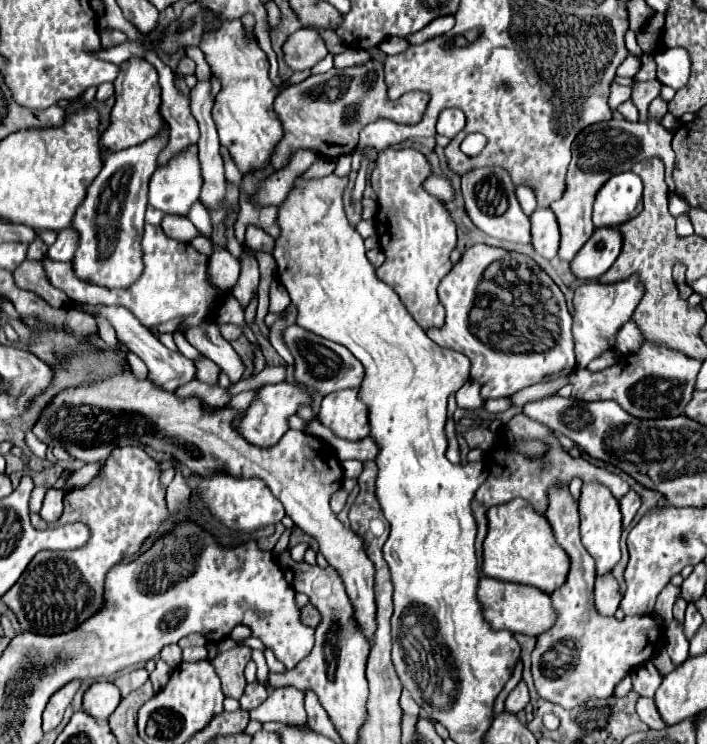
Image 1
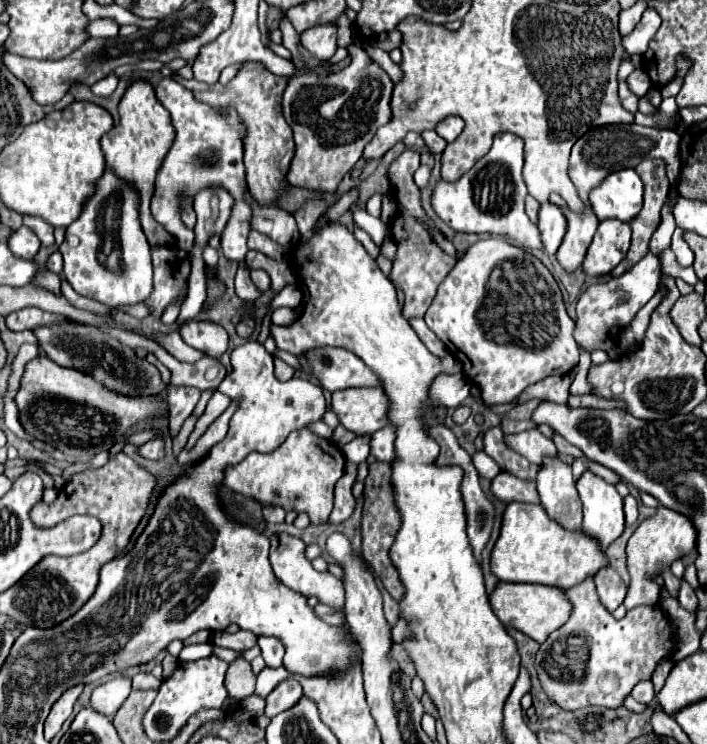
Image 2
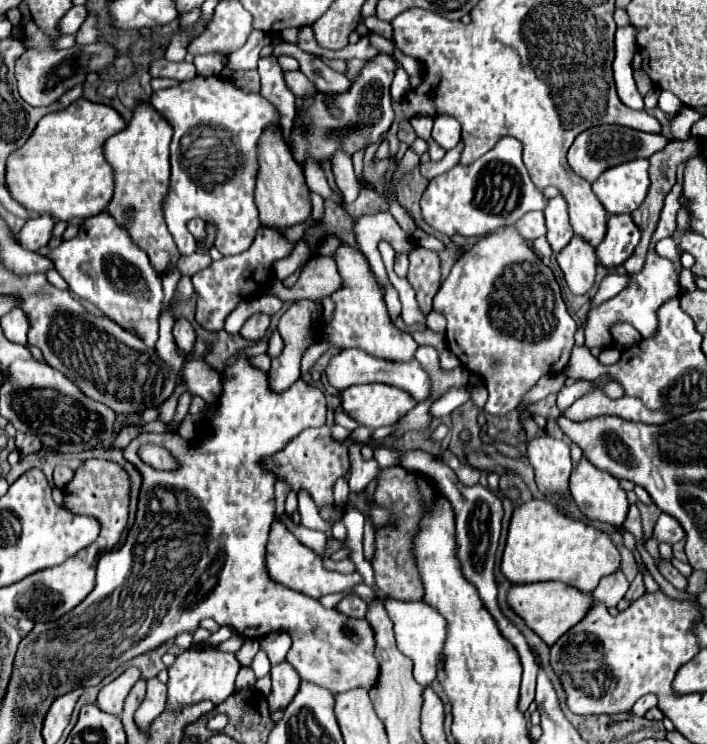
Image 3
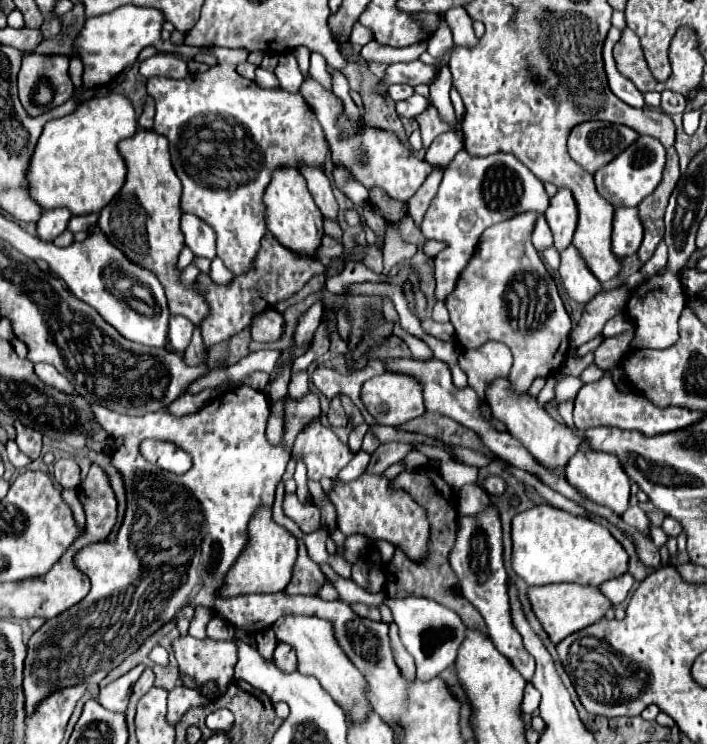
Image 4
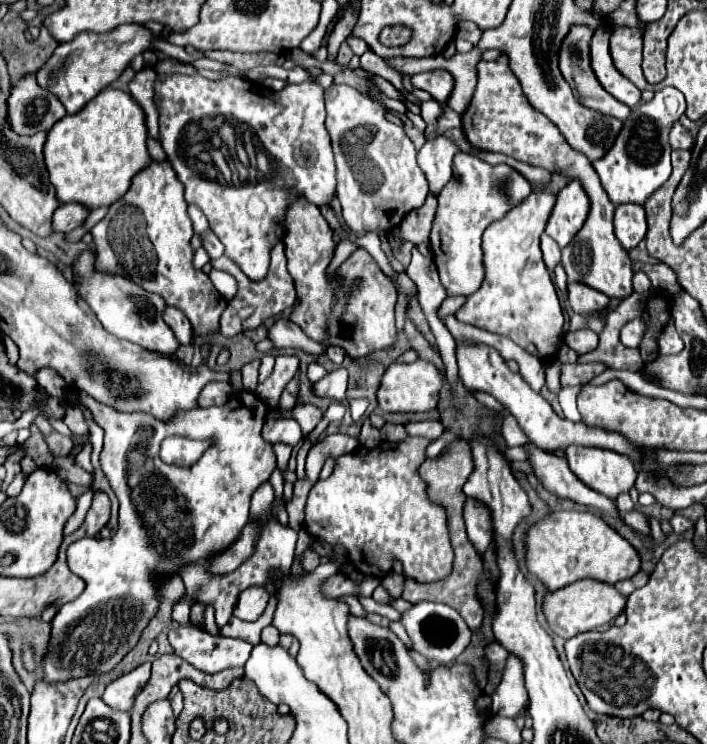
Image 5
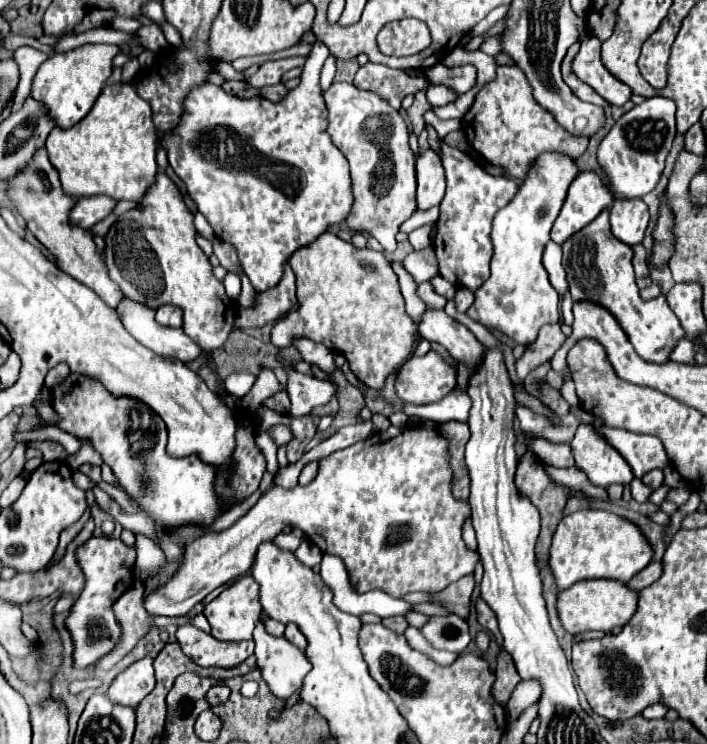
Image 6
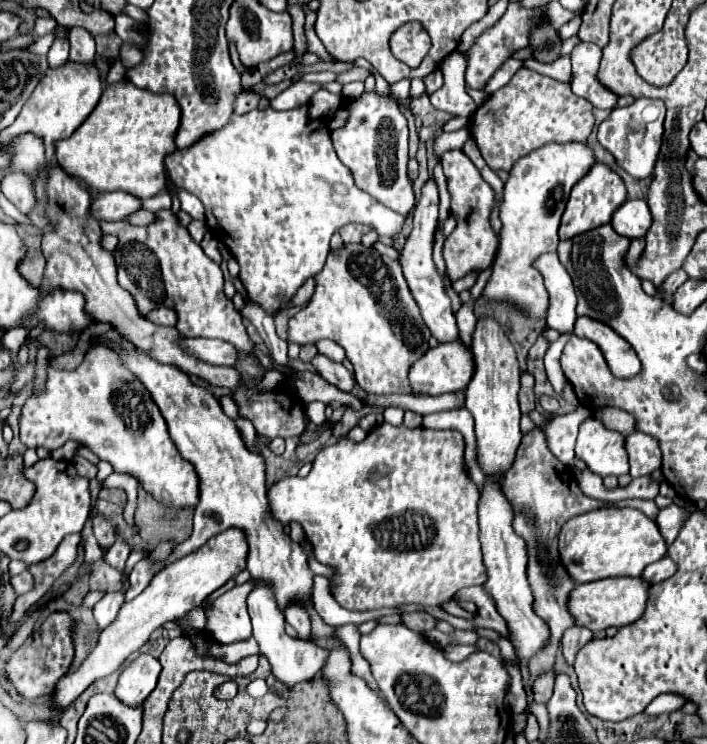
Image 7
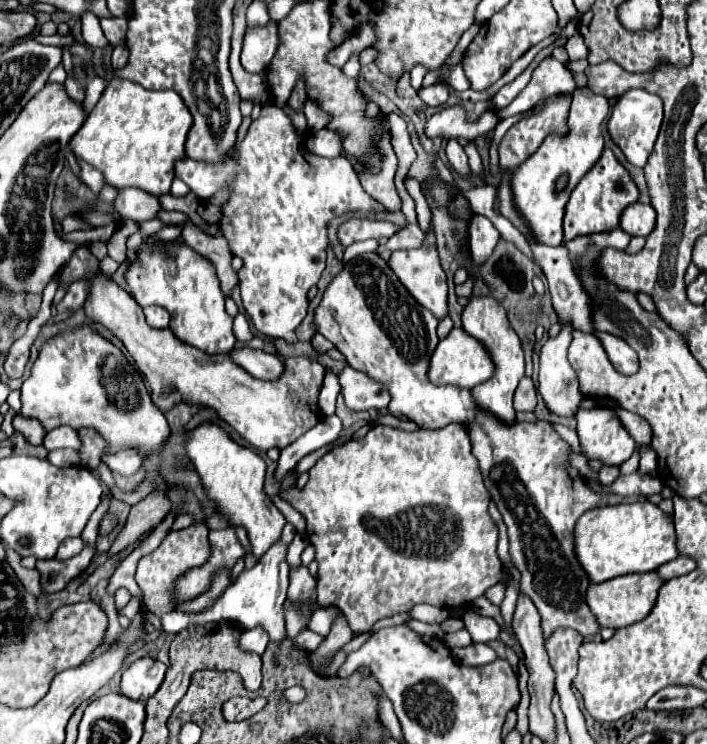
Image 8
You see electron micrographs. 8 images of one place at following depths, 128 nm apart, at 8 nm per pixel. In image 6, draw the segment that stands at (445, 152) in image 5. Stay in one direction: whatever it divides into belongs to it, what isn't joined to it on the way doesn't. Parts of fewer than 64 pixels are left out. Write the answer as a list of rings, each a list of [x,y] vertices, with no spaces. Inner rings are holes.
[[[431,148],[418,156],[416,176],[418,176],[418,210],[438,206],[444,196],[446,180],[440,156]]]

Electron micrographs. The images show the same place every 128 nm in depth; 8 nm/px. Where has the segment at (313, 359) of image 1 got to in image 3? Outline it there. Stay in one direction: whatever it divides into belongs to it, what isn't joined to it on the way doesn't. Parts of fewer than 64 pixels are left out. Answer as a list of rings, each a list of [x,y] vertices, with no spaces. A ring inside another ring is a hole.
[[[348,348],[348,350],[342,350],[338,356],[334,356],[326,368],[326,374],[328,374],[328,380],[334,388],[338,390],[344,390],[348,386],[354,386],[354,384],[372,384],[372,382],[380,382],[380,384],[390,384],[390,386],[396,386],[396,388],[404,388],[408,394],[412,394],[418,402],[422,400],[428,400],[430,396],[430,380],[428,380],[428,374],[424,372],[422,364],[418,364],[418,360],[414,358],[412,362],[388,362],[388,360],[382,360],[382,358],[376,358],[376,356],[370,356],[368,352],[360,350],[360,348]]]

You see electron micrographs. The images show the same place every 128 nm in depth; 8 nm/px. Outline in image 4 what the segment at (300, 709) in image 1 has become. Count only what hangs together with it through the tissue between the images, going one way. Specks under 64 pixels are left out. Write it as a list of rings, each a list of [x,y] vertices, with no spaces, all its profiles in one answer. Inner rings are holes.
[[[278,642],[276,652],[274,652],[274,660],[276,664],[284,670],[284,672],[294,672],[296,670],[296,652],[290,644],[286,642]]]

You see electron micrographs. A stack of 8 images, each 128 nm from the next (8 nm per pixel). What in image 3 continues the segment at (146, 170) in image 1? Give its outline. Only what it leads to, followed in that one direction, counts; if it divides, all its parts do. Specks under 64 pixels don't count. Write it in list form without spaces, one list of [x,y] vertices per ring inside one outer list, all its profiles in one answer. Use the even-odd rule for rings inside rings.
[[[108,212],[90,216],[82,222],[80,232],[72,240],[64,240],[58,248],[40,248],[40,256],[52,260],[54,268],[60,272],[60,276],[66,280],[70,290],[92,302],[98,310],[102,310],[104,316],[120,324],[124,330],[134,332],[140,340],[144,340],[148,346],[154,346],[158,340],[158,320],[162,314],[162,278],[160,274],[150,266],[150,260],[146,252],[136,248],[132,240],[128,238],[128,232],[120,228]],[[110,264],[132,264],[138,272],[138,278],[146,282],[146,292],[132,290],[132,282],[126,280],[126,286],[120,286],[120,282],[114,282],[110,278]]]

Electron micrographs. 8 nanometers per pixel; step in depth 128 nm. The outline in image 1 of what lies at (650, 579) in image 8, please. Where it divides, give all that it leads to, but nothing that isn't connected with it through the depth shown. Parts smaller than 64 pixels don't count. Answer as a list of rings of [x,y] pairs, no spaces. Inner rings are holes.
[[[480,578],[478,598],[480,598],[486,620],[496,630],[510,630],[514,634],[518,632],[518,634],[538,638],[556,622],[556,610],[552,608],[550,594],[540,592],[534,586],[512,584],[512,582],[502,582],[502,580],[494,580],[494,578]]]

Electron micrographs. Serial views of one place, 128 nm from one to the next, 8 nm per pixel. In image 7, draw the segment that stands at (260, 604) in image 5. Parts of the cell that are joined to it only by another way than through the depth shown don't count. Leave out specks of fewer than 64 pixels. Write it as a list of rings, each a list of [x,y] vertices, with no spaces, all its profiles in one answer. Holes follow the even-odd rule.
[[[252,580],[234,586],[232,590],[216,598],[206,611],[206,632],[222,644],[232,644],[252,636],[250,616],[246,612],[246,596],[252,590]]]

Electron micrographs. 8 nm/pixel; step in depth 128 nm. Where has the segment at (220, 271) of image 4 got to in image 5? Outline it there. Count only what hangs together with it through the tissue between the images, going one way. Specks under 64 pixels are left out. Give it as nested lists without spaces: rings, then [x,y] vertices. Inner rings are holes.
[[[212,270],[212,272],[210,272],[210,280],[214,282],[216,290],[218,290],[226,300],[230,300],[232,296],[236,296],[236,292],[238,292],[238,282],[236,282],[228,272]]]

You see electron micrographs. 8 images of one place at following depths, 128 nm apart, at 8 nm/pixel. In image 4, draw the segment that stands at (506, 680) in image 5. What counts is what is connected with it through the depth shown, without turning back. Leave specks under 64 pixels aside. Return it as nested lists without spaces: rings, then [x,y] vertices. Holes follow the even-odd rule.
[[[490,506],[482,514],[474,518],[460,516],[460,532],[456,536],[456,544],[450,554],[452,570],[460,578],[462,594],[466,600],[470,600],[476,610],[486,620],[490,638],[494,646],[512,662],[512,666],[522,674],[526,680],[524,698],[522,698],[521,710],[524,714],[532,714],[540,704],[540,692],[530,684],[532,672],[534,672],[534,660],[528,652],[524,652],[524,644],[520,640],[520,634],[512,628],[512,616],[510,616],[510,602],[508,602],[508,576],[502,562],[502,528],[498,510]]]

